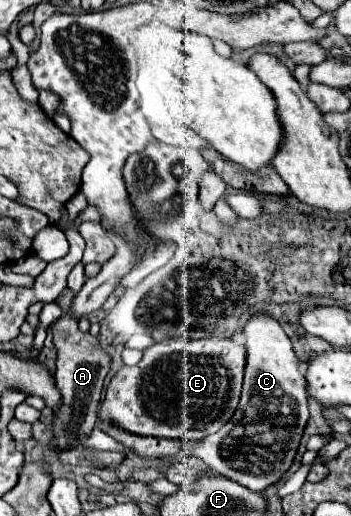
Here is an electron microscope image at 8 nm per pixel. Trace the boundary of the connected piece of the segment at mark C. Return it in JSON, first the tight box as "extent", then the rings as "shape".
{"extent":[189,313,309,491],"shape":[[[255,313],[247,319],[243,335],[247,337],[247,365],[239,407],[223,429],[203,439],[189,455],[201,457],[213,471],[247,489],[263,491],[277,483],[293,463],[301,433],[309,419],[307,383],[291,347],[291,339],[275,317]]]}

